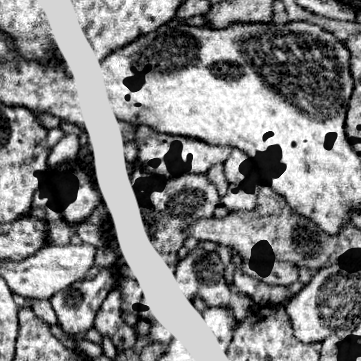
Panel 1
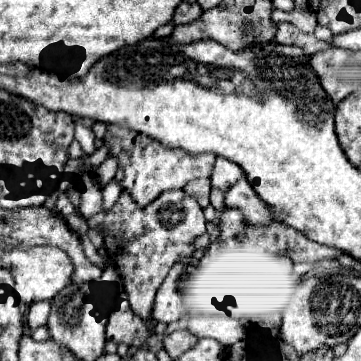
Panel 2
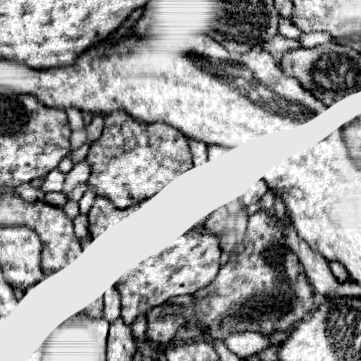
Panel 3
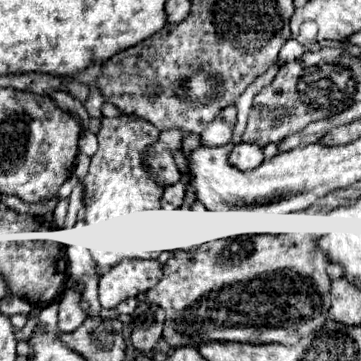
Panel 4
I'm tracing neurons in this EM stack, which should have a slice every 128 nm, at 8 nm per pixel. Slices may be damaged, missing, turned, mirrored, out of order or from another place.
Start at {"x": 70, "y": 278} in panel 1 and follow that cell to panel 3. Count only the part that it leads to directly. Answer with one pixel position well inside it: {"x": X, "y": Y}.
{"x": 17, "y": 249}

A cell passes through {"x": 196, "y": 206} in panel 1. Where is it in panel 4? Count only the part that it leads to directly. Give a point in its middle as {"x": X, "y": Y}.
{"x": 135, "y": 277}

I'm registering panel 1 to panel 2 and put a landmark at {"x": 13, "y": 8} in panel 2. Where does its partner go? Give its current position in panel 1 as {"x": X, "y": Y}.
{"x": 1, "y": 14}

